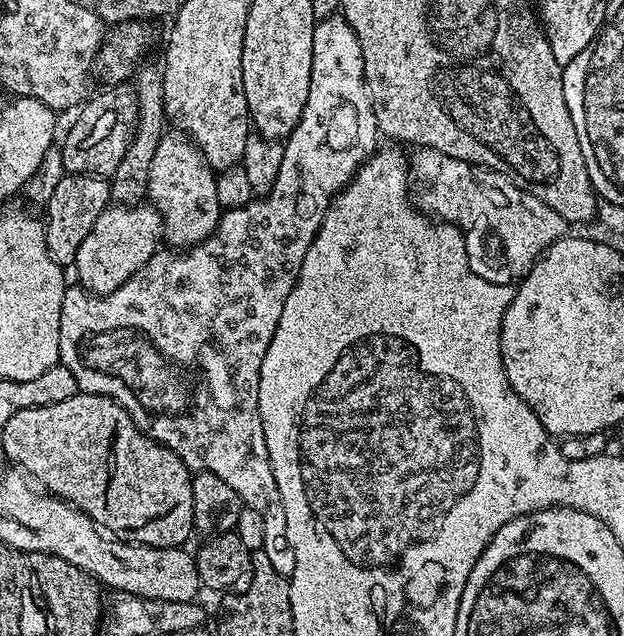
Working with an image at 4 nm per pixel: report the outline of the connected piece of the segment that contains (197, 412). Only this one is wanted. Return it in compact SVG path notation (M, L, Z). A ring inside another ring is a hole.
M335 16L321 19L315 25L312 36L312 84L308 84L308 104L304 104L300 124L296 124L296 128L291 132L290 137L285 139L284 164L280 164L276 184L270 189L269 195L255 197L240 208L225 211L222 217L218 219L218 227L215 228L213 234L209 234L203 242L189 247L185 252L171 252L166 248L159 249L157 254L150 257L148 264L144 264L144 268L140 268L140 272L136 272L127 282L120 284L120 288L116 288L116 292L100 295L91 294L77 284L70 284L67 285L64 300L60 304L60 352L58 356L61 365L66 366L68 372L72 372L72 376L76 376L79 391L83 394L99 394L112 398L112 388L114 388L114 392L116 392L114 401L119 402L126 409L128 416L134 421L138 430L162 446L168 447L171 452L178 455L178 459L191 472L207 470L216 476L220 476L220 480L224 480L224 484L228 484L228 488L232 488L232 492L236 492L236 496L240 496L245 509L260 512L260 520L264 520L264 544L262 545L264 561L272 564L272 568L276 568L276 572L280 572L280 576L284 579L289 579L291 572L296 568L296 556L291 552L288 544L288 520L284 516L282 497L276 488L276 480L268 456L268 444L264 440L262 421L259 415L256 415L256 420L218 420L218 408L216 408L218 402L214 400L214 394L208 388L212 388L212 386L255 386L257 390L260 388L260 364L264 360L264 352L268 352L268 344L272 344L272 336L276 336L276 328L280 324L280 312L284 312L284 300L288 300L288 292L292 292L292 288L300 276L300 264L312 244L312 240L318 234L318 229L328 212L330 203L354 179L354 173L365 164L367 158L375 153L376 147L379 145L379 143L377 144L378 141L380 141L380 135L376 116L372 112L370 97L366 91L364 56L360 52L360 42L356 40L356 34L352 32L352 28L345 18ZM128 386L160 386L152 396L152 408L138 408L138 404L134 400L134 392L128 390Z

